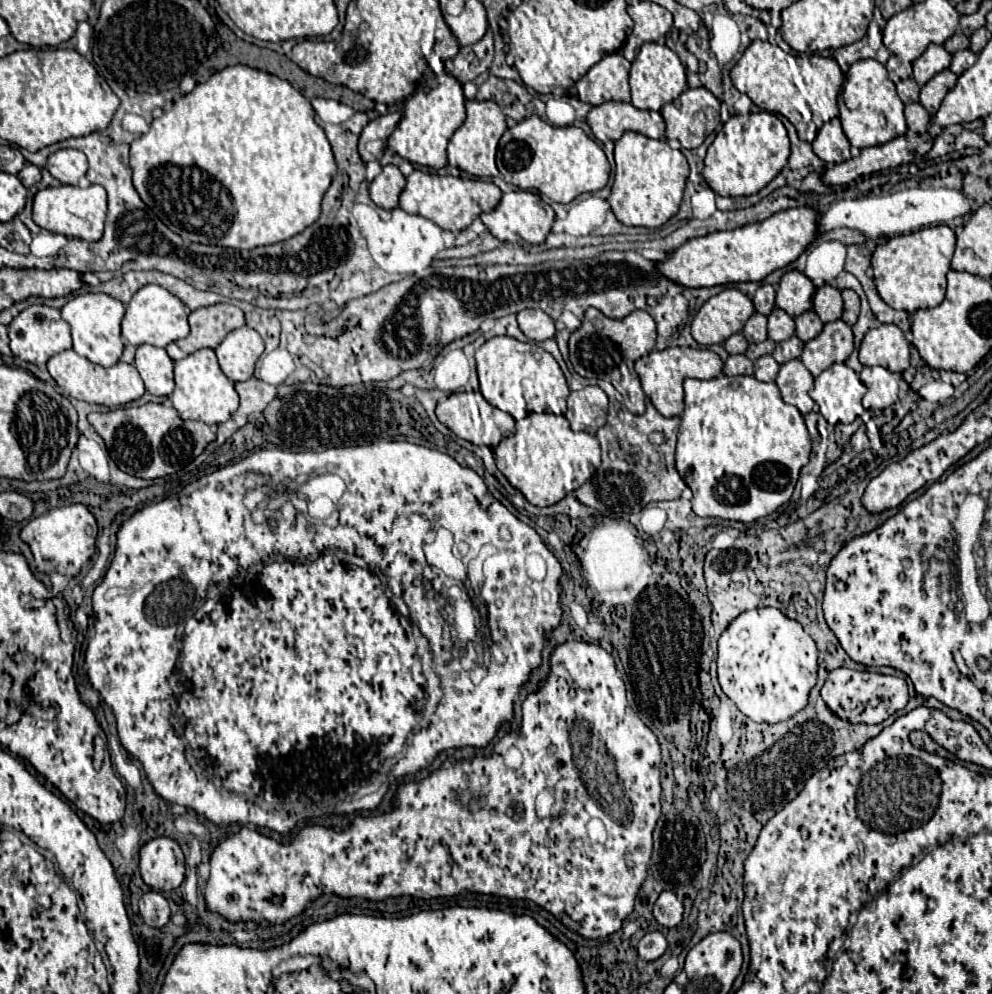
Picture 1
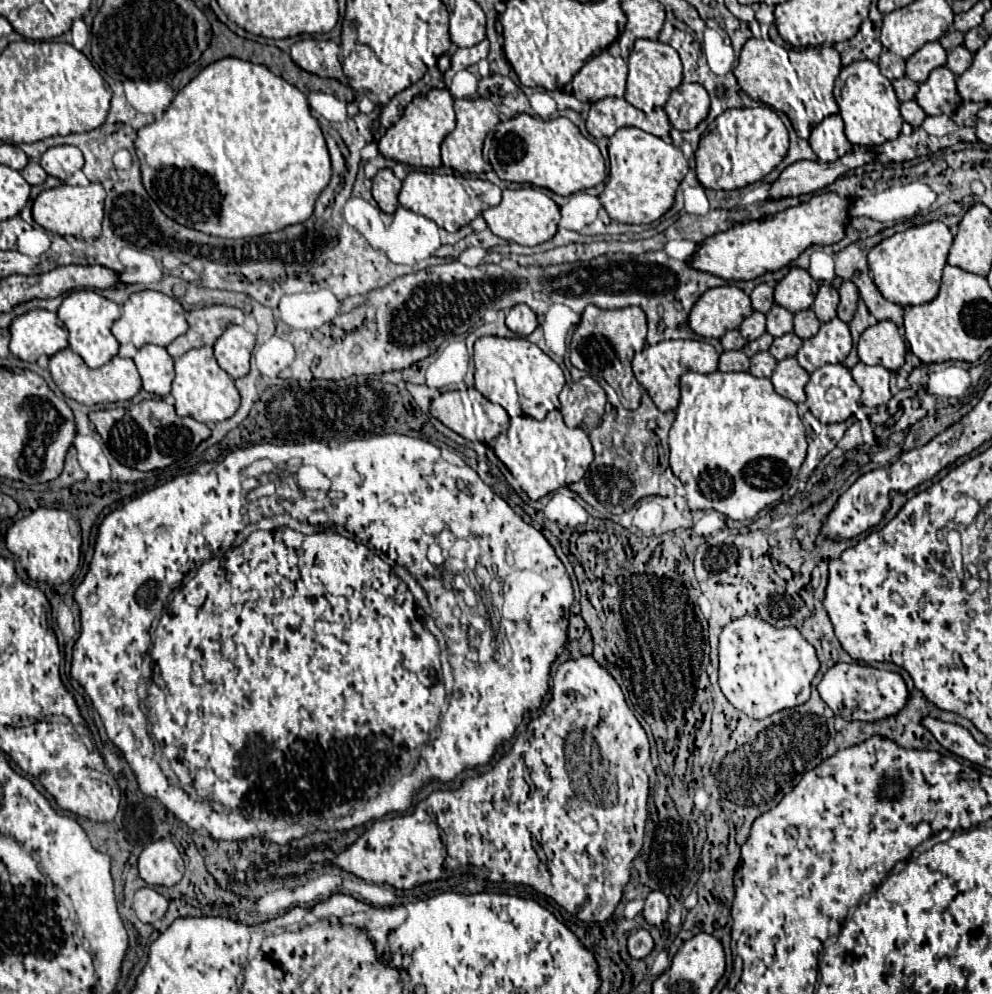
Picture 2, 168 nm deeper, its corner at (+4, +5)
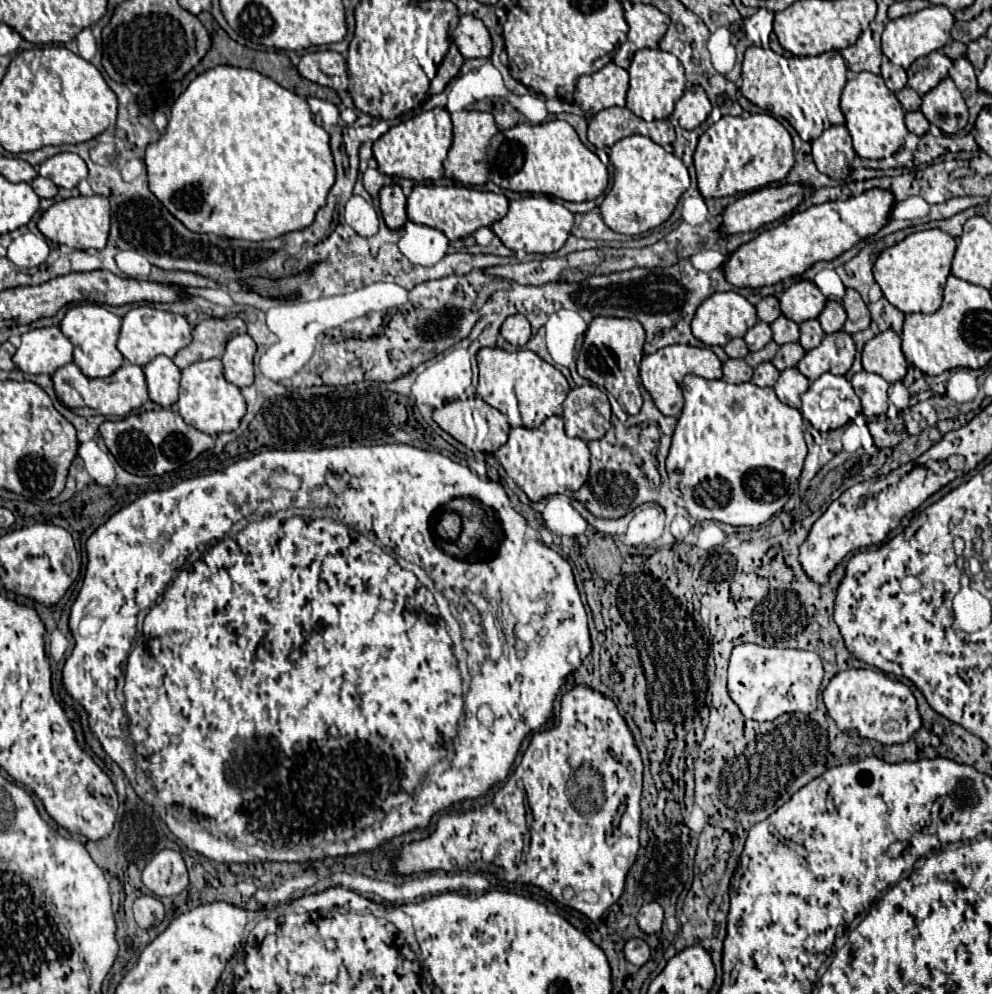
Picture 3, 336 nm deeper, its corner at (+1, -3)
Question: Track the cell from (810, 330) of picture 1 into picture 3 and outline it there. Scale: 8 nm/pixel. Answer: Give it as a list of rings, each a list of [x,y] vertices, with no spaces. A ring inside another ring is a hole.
[[[806,320],[806,322],[800,324],[800,340],[798,342],[800,342],[800,346],[804,350],[816,348],[822,342],[824,336],[826,334],[824,334],[824,330],[822,330],[822,326],[820,326],[818,320]]]

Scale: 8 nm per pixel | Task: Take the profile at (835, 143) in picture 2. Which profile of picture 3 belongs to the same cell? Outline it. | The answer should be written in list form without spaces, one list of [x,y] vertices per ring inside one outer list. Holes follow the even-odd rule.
[[[830,126],[812,142],[812,156],[822,174],[842,180],[850,172],[850,160],[856,156],[846,126]]]

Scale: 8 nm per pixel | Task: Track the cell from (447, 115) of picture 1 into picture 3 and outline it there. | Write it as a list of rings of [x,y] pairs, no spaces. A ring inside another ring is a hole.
[[[446,108],[424,110],[400,124],[392,126],[384,136],[374,142],[374,158],[378,170],[388,176],[402,176],[416,182],[440,180],[444,176],[444,158],[452,144],[452,120]]]

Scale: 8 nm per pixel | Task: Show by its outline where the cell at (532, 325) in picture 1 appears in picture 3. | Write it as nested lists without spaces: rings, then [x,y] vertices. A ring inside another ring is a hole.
[[[522,314],[508,316],[500,328],[500,334],[514,346],[526,346],[528,340],[532,338],[530,322],[526,322],[526,318],[522,318]]]

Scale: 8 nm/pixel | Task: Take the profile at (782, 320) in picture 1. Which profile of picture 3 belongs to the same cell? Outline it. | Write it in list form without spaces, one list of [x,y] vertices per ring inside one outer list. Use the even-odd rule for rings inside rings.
[[[778,316],[772,324],[772,340],[776,344],[788,344],[788,342],[798,342],[800,332],[798,332],[798,324],[794,320],[788,320],[786,316]]]

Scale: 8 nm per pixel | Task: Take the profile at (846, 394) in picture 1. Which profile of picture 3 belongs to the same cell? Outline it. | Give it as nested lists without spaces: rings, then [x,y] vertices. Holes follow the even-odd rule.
[[[822,374],[802,394],[802,416],[820,432],[842,428],[862,412],[860,398],[854,394],[852,384],[846,376]]]

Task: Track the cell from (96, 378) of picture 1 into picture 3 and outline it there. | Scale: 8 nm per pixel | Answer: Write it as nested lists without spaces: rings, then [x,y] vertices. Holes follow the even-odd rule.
[[[70,362],[66,366],[60,366],[52,374],[52,380],[54,380],[58,400],[62,400],[78,416],[94,416],[94,414],[126,416],[130,410],[140,408],[148,400],[148,390],[146,390],[146,380],[144,380],[142,368],[134,366],[134,364],[124,364],[110,378],[96,380],[92,384],[92,380],[86,378],[74,362]]]

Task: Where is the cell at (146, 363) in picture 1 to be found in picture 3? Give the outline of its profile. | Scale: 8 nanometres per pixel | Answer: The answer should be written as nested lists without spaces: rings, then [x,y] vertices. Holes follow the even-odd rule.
[[[158,356],[144,366],[150,400],[162,408],[170,408],[178,400],[180,368],[166,356]]]

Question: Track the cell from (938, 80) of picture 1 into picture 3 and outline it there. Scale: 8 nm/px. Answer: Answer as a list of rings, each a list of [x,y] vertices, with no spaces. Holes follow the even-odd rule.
[[[944,78],[932,88],[920,106],[930,124],[938,126],[946,134],[958,134],[968,122],[968,108],[952,78]]]

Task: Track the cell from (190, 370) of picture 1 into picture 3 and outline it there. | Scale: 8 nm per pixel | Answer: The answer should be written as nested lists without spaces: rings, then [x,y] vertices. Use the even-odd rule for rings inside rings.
[[[216,358],[194,362],[182,370],[180,398],[178,398],[176,406],[178,406],[178,414],[184,418],[186,424],[190,424],[210,436],[236,430],[242,416],[246,414],[246,402],[240,394],[240,388],[226,382],[226,378],[222,376],[222,362]]]

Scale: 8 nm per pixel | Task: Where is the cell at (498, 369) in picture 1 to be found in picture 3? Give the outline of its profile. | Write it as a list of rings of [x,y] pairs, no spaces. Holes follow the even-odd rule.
[[[482,348],[476,354],[476,358],[478,368],[480,368],[480,382],[478,382],[476,393],[492,408],[500,410],[502,414],[508,414],[506,412],[508,410],[506,408],[506,390],[510,388],[518,402],[520,426],[538,428],[548,416],[562,416],[562,402],[564,402],[566,394],[570,392],[570,386],[560,370],[556,370],[552,364],[544,362],[532,350],[506,352],[502,348]]]

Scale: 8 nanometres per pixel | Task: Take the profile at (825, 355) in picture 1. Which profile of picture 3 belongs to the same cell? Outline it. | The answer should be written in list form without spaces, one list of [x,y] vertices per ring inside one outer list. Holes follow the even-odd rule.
[[[838,330],[834,334],[828,334],[820,346],[806,352],[802,362],[798,364],[798,370],[814,382],[824,372],[830,374],[846,374],[854,362],[856,346],[850,334],[844,330]]]

